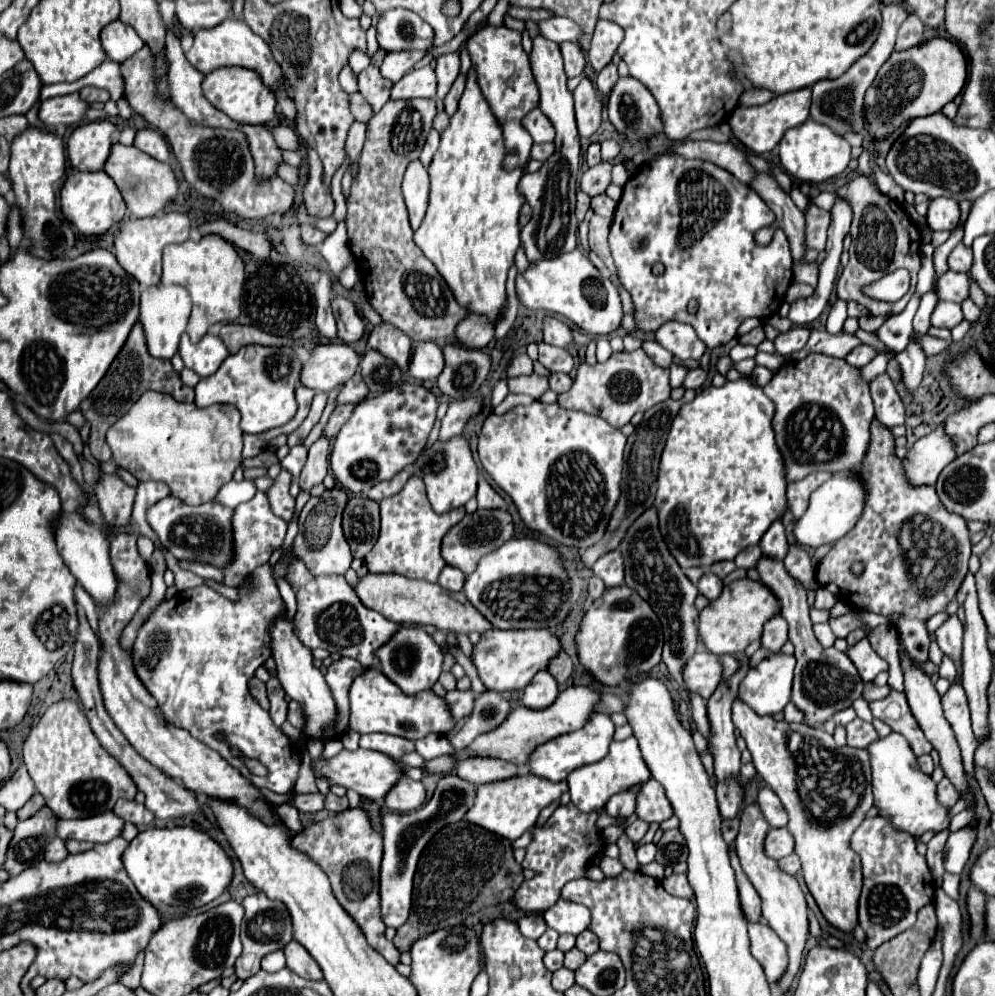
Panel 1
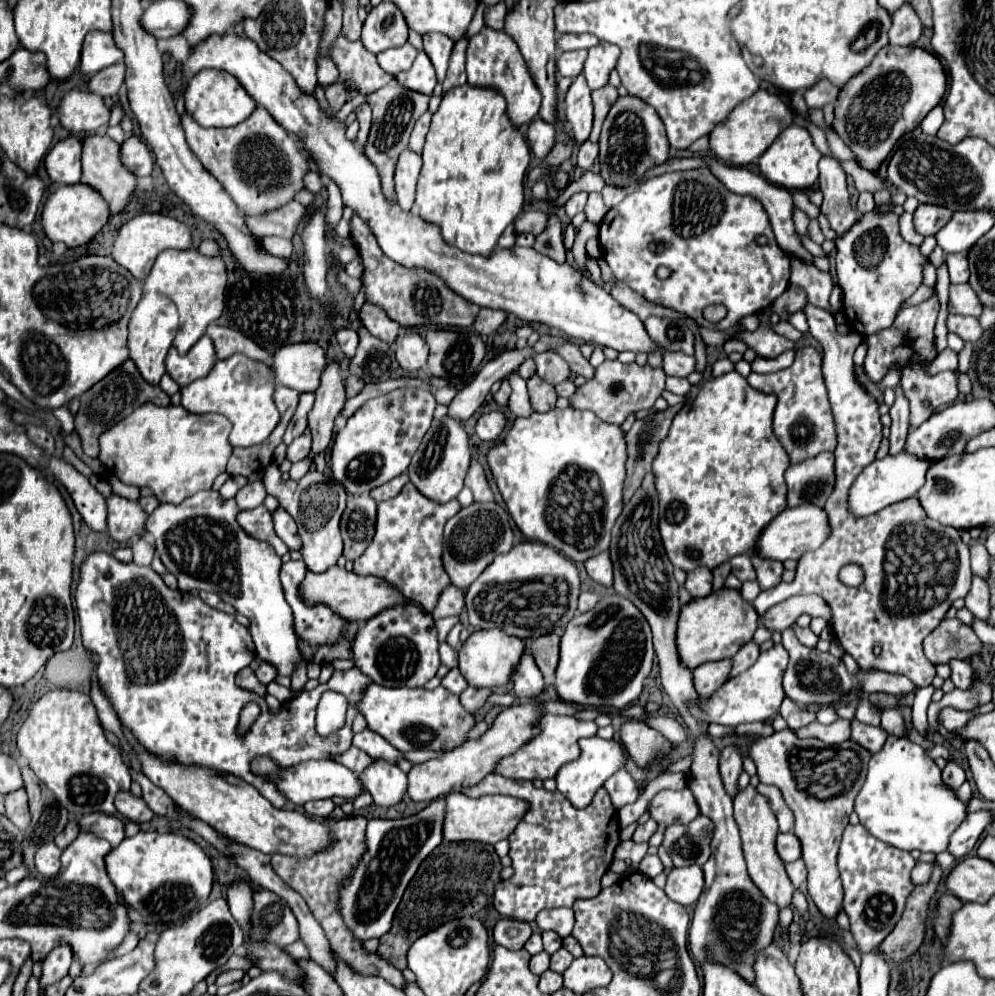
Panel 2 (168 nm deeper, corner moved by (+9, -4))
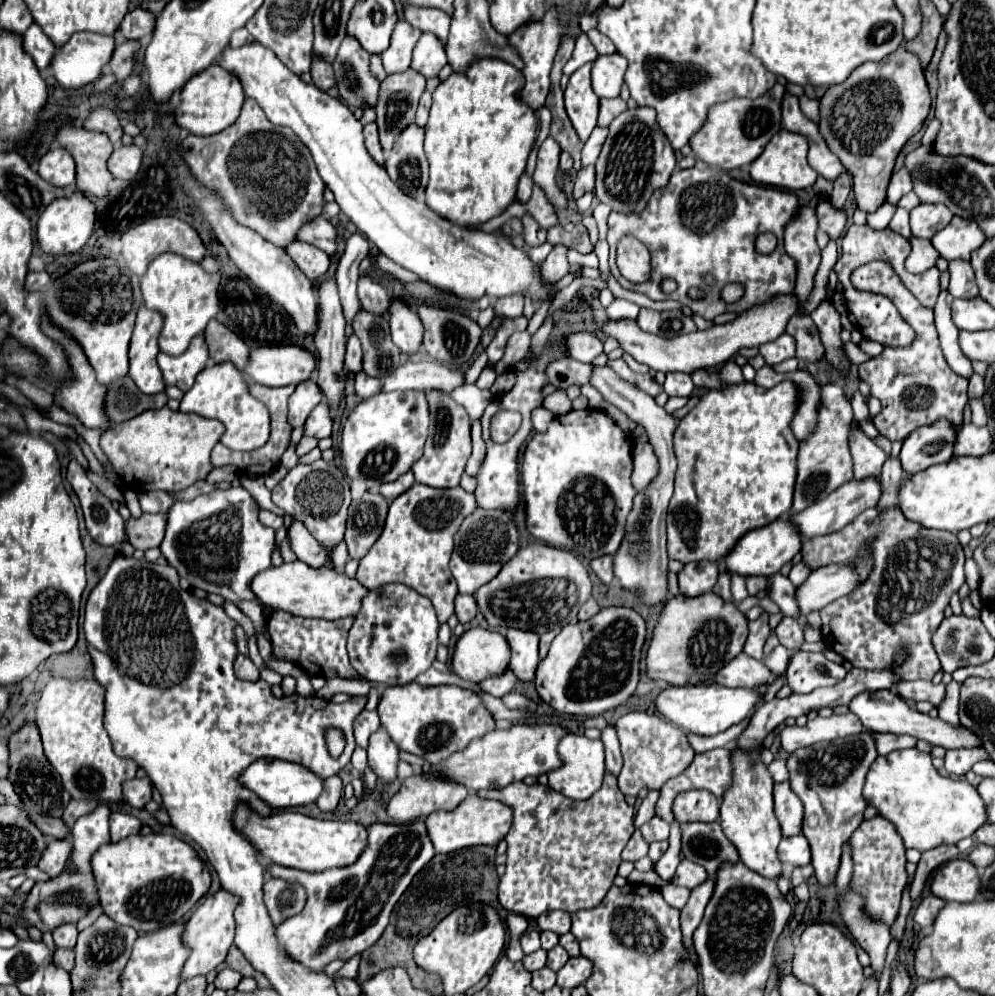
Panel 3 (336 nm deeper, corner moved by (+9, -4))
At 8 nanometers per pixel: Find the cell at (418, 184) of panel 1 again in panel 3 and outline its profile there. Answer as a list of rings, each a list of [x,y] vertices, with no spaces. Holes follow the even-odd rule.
[[[410,125],[404,129],[386,161],[386,171],[390,179],[406,191],[406,195],[420,199],[428,183],[428,161],[424,155],[424,129]]]

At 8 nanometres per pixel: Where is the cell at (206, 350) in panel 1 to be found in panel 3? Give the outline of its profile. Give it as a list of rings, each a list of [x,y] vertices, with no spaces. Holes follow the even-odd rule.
[[[196,335],[180,357],[170,357],[166,353],[158,355],[158,365],[164,375],[166,385],[176,385],[182,391],[188,391],[194,383],[194,377],[206,367],[208,355],[206,355],[206,341],[202,335]]]

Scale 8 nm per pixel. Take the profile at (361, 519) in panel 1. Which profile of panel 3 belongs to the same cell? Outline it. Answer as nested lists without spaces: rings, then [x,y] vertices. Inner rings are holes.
[[[366,491],[360,501],[350,503],[344,541],[352,559],[362,559],[370,551],[382,533],[386,513],[388,501],[380,493]]]

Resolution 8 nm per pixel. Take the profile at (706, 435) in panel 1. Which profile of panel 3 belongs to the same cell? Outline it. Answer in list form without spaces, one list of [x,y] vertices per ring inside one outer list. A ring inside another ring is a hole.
[[[782,381],[772,389],[762,389],[754,383],[738,383],[738,385],[728,385],[726,391],[708,391],[700,397],[700,401],[696,403],[696,407],[678,421],[678,429],[674,433],[674,453],[678,459],[678,469],[676,469],[676,483],[674,483],[674,495],[670,499],[668,505],[668,555],[670,559],[676,559],[680,563],[692,563],[692,561],[720,561],[724,559],[732,549],[734,543],[738,543],[738,539],[758,527],[764,527],[768,523],[772,523],[774,519],[778,519],[780,515],[788,513],[792,507],[792,493],[794,493],[794,481],[796,481],[796,455],[798,455],[798,441],[794,439],[792,431],[790,431],[790,421],[794,417],[794,409],[796,409],[798,397],[796,397],[796,389],[790,381]]]

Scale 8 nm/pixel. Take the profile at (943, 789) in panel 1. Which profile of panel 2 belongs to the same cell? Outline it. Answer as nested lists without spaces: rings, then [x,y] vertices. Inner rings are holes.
[[[948,763],[944,769],[942,769],[942,779],[948,787],[952,789],[958,789],[964,781],[966,781],[966,773],[964,769],[958,765],[958,763]]]

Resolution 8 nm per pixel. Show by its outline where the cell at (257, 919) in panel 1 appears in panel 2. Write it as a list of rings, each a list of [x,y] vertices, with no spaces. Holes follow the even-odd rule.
[[[268,889],[254,893],[252,939],[266,939],[282,947],[298,941],[298,921],[288,903]]]

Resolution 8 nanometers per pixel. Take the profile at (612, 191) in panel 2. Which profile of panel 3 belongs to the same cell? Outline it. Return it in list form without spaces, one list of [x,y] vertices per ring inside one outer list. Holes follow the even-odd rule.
[[[598,203],[598,205],[594,207],[594,211],[592,211],[592,215],[594,215],[596,223],[598,223],[599,240],[606,240],[608,231],[607,226],[608,213],[610,213],[610,207],[608,207],[606,203]]]

